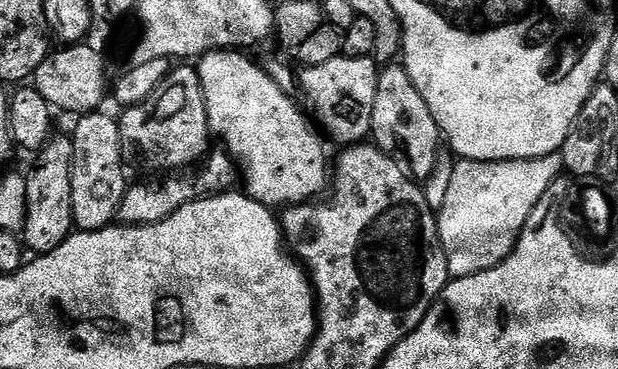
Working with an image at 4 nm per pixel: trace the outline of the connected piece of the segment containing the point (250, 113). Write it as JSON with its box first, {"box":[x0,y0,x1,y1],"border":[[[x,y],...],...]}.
{"box":[197,50,328,210],"border":[[[215,50],[206,53],[197,61],[211,133],[226,143],[223,144],[225,151],[233,156],[244,184],[246,180],[245,195],[251,196],[256,202],[271,210],[278,210],[283,206],[305,204],[321,197],[328,188],[326,152],[322,149],[321,138],[314,133],[315,125],[311,117],[305,111],[302,113],[290,101],[293,99],[287,92],[280,90],[276,82],[272,82],[272,78],[260,64],[253,64],[244,56],[247,55],[238,50]]]}

